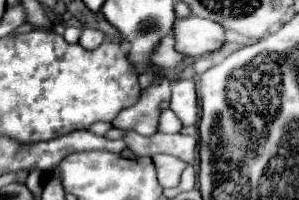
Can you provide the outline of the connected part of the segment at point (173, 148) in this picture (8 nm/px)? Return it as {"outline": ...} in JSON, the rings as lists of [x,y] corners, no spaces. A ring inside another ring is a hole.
{"outline":[[[135,131],[125,133],[125,143],[135,155],[147,155],[153,157],[157,153],[167,153],[173,157],[183,159],[185,163],[191,163],[195,157],[195,147],[197,147],[197,137],[191,135],[163,135],[155,133],[151,137],[143,137]]]}

